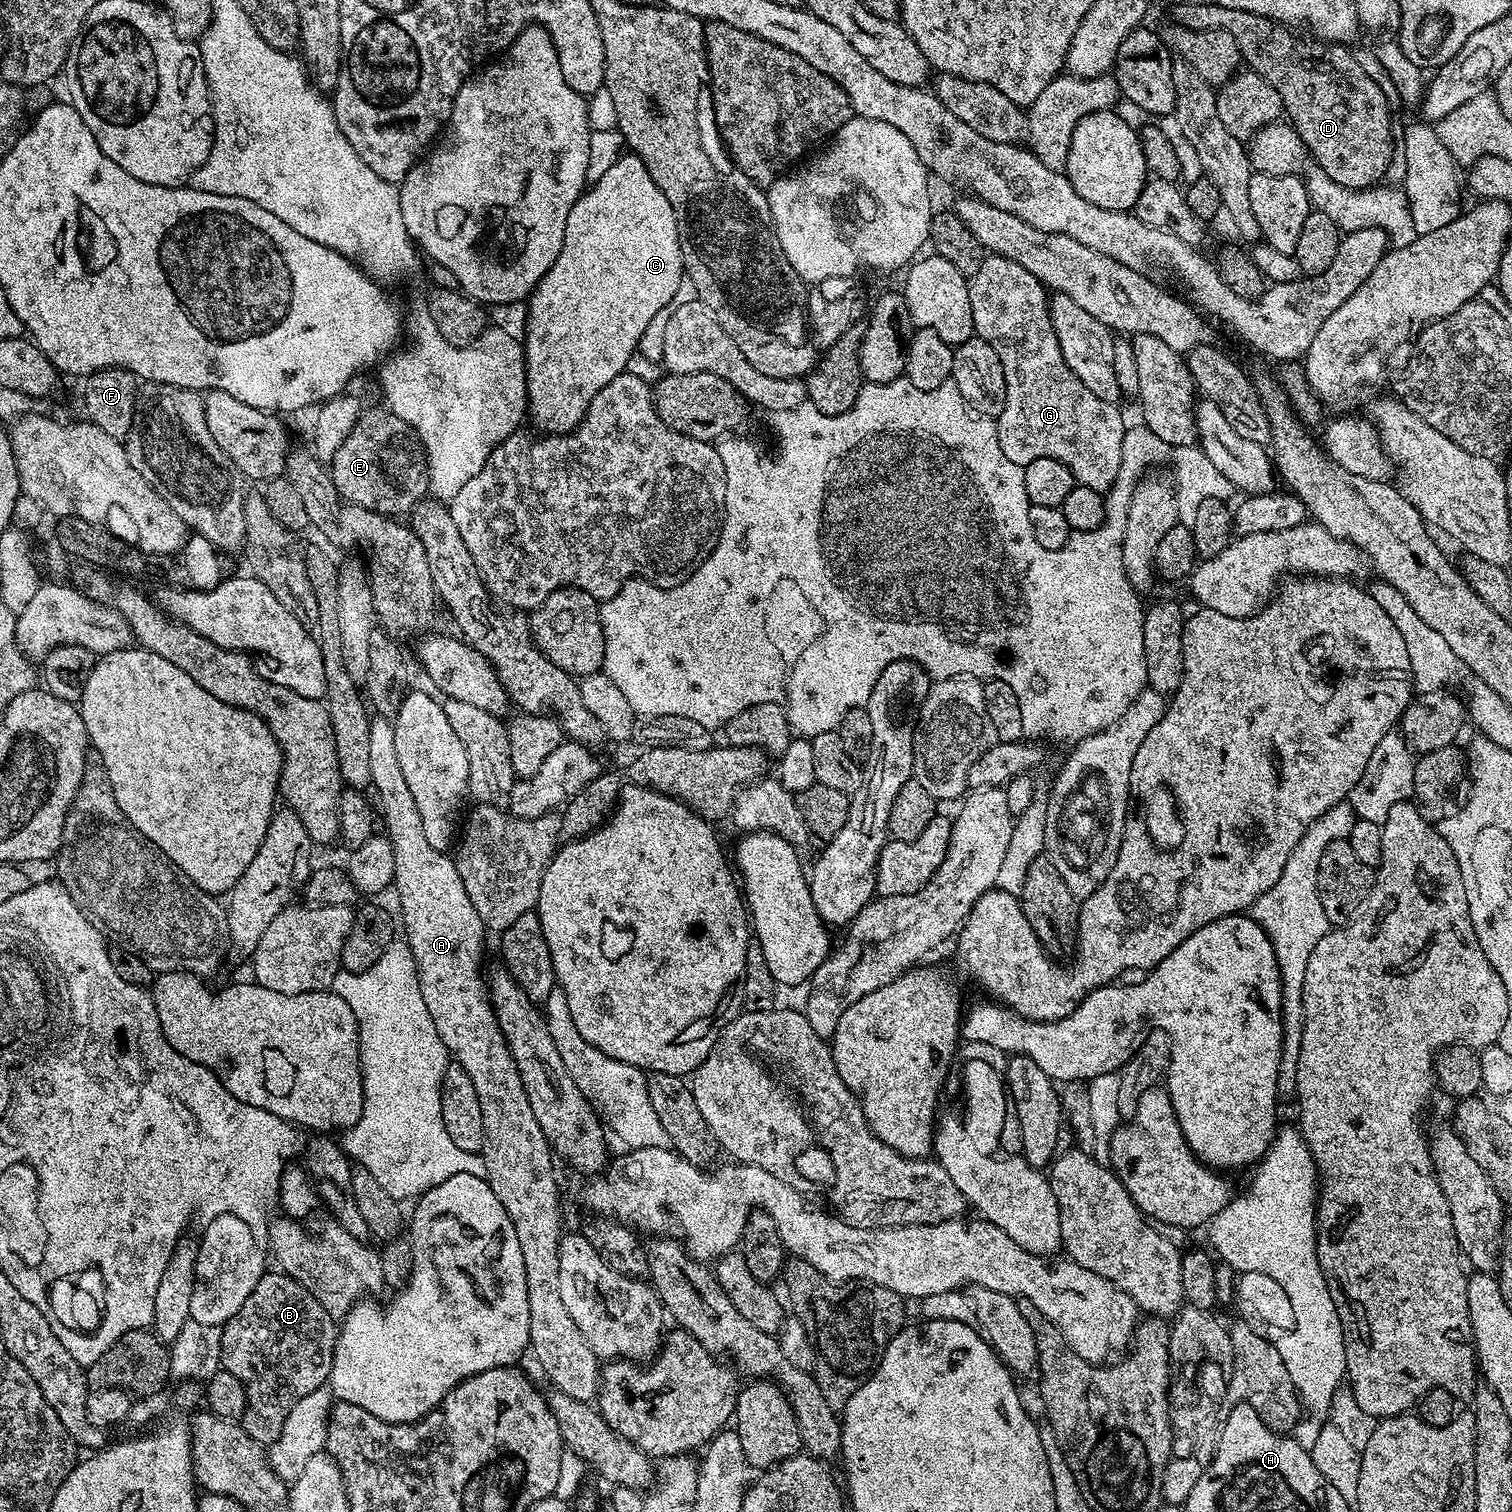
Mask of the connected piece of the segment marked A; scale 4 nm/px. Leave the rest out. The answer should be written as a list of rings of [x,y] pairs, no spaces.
[[[376,714],[369,719],[369,724],[370,788],[371,791],[376,791],[374,800],[379,811],[380,808],[384,811],[383,831],[393,846],[396,867],[394,891],[400,899],[398,920],[399,923],[400,920],[404,923],[403,939],[416,960],[422,1002],[426,1002],[426,1010],[430,1010],[434,1030],[438,1030],[438,1038],[442,1038],[449,1057],[460,1064],[466,1074],[470,1074],[470,1082],[474,1082],[474,1094],[478,1094],[478,1106],[482,1110],[482,1155],[486,1162],[486,1179],[510,1218],[522,1252],[526,1294],[530,1304],[530,1352],[536,1355],[541,1370],[548,1375],[555,1391],[575,1400],[592,1402],[600,1391],[602,1364],[594,1350],[590,1350],[586,1338],[582,1338],[582,1330],[574,1326],[574,1318],[570,1318],[570,1313],[562,1302],[562,1290],[558,1290],[558,1246],[562,1227],[560,1228],[560,1192],[556,1189],[556,1172],[552,1169],[554,1153],[548,1147],[548,1139],[542,1134],[542,1126],[538,1126],[538,1118],[534,1118],[534,1110],[530,1110],[530,1098],[526,1098],[522,1078],[518,1074],[518,1068],[514,1066],[514,1058],[510,1058],[510,1050],[496,1021],[492,1003],[488,1001],[486,976],[485,973],[480,973],[486,929],[482,918],[478,918],[478,910],[474,910],[466,894],[466,888],[462,886],[455,859],[448,852],[434,850],[434,846],[430,846],[430,842],[426,842],[426,836],[422,834],[422,818],[418,818],[418,806],[410,795],[410,786],[406,786],[402,766],[398,763],[393,721],[387,716]]]

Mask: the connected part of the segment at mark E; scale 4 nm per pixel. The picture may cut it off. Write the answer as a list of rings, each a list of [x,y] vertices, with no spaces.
[[[380,408],[361,411],[346,442],[338,446],[338,454],[330,461],[330,475],[339,499],[341,496],[346,503],[357,504],[364,512],[400,518],[429,495],[428,455],[413,428]]]

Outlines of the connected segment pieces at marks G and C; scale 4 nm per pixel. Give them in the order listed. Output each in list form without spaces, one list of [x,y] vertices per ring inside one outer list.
[[[988,254],[982,266],[978,266],[978,274],[968,280],[968,293],[975,335],[994,346],[994,354],[998,354],[1005,375],[1005,408],[1000,416],[995,417],[998,446],[1002,446],[1002,454],[1006,454],[1010,462],[1021,466],[1034,462],[1034,458],[1054,458],[1062,462],[1070,474],[1074,474],[1077,484],[1101,494],[1107,493],[1116,483],[1118,466],[1122,466],[1126,423],[1117,405],[1097,398],[1088,387],[1078,382],[1078,374],[1066,366],[1062,346],[1058,346],[1048,313],[1049,289],[1044,287],[1041,280],[1034,278],[1030,270],[1018,266],[1018,262],[1005,256]]]
[[[634,154],[621,155],[614,162],[610,170],[602,175],[602,178],[593,183],[587,190],[581,192],[578,202],[570,210],[570,218],[566,218],[566,234],[562,242],[562,250],[558,258],[554,258],[554,266],[546,270],[546,274],[538,282],[536,289],[532,291],[526,303],[528,306],[528,321],[524,331],[524,369],[526,370],[526,390],[528,391],[527,419],[540,434],[567,434],[582,422],[590,402],[594,402],[594,394],[602,390],[602,386],[610,386],[614,378],[618,378],[629,367],[632,355],[637,355],[642,334],[646,334],[646,326],[654,318],[654,314],[665,311],[671,305],[674,294],[678,294],[678,286],[686,279],[684,263],[682,262],[682,250],[680,249],[680,235],[678,234],[678,222],[674,218],[674,210],[670,202],[666,202],[666,194],[654,186],[654,178],[646,170],[646,166]]]

